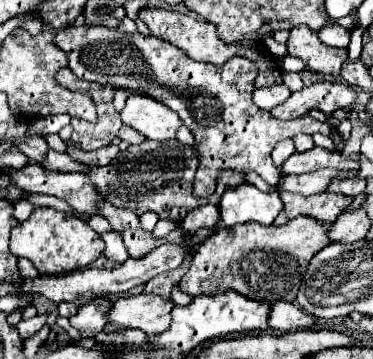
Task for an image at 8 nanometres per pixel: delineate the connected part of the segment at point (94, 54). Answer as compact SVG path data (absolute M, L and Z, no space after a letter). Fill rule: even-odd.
M67 26L55 32L55 40L67 54L69 68L77 78L109 84L131 94L149 94L149 98L157 98L179 114L181 122L195 136L201 162L193 184L195 196L205 198L213 194L219 172L227 168L243 174L255 172L267 184L275 186L279 170L271 160L271 150L279 140L295 138L297 134L315 134L317 130L331 136L329 124L317 122L311 116L279 120L273 118L269 110L257 108L251 95L258 68L247 58L235 56L225 66L213 66L189 58L183 50L161 38L143 36L141 32L125 34L105 26Z

